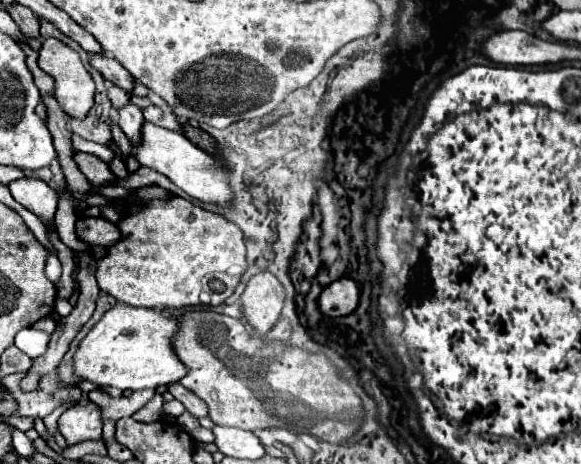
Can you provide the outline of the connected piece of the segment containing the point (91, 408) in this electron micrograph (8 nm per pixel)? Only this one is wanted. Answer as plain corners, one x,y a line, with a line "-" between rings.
94,402
70,406
60,416
58,430
68,440
70,446
86,442
86,440
100,440
102,422
100,422
98,406

